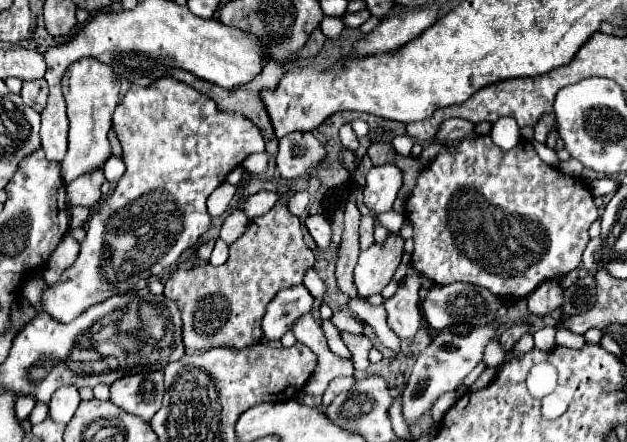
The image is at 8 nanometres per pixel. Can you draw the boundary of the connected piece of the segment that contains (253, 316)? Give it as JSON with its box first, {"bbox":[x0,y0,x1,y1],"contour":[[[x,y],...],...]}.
{"bbox":[165,189,313,353],"contour":[[[289,189],[279,195],[279,201],[273,205],[269,213],[257,217],[249,223],[247,231],[229,247],[229,259],[221,267],[213,267],[211,263],[199,265],[195,269],[177,269],[165,283],[165,297],[173,299],[183,315],[183,343],[187,353],[199,353],[213,347],[235,347],[243,349],[251,343],[261,341],[261,319],[265,315],[267,303],[287,287],[295,287],[303,283],[305,273],[313,267],[313,251],[305,245],[299,217],[295,217],[289,209],[289,197],[297,191]]]}

